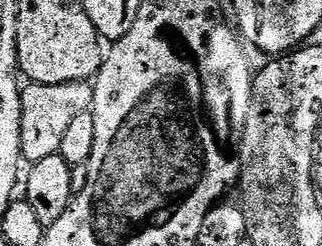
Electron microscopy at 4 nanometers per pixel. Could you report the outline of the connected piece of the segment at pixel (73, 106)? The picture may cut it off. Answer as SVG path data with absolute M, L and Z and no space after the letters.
M68 82L67 84L26 85L21 91L21 156L26 163L47 160L47 156L62 153L61 145L69 129L77 122L81 113L93 104L93 86L89 82Z

